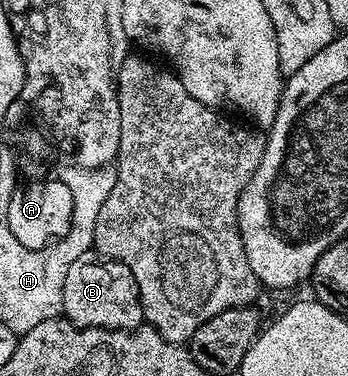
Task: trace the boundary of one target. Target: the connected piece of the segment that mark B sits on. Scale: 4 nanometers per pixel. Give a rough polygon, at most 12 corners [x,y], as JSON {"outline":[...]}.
{"outline":[[104,257],[67,269],[63,315],[76,327],[145,323],[131,269]]}

